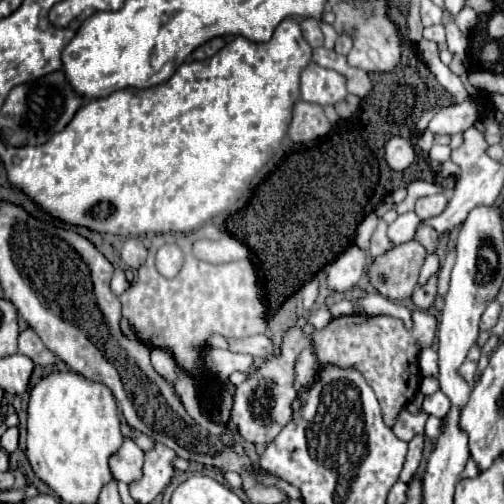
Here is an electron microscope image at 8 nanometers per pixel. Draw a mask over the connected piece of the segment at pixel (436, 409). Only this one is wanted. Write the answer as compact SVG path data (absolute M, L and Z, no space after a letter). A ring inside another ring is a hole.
M441 389L435 391L433 395L425 397L425 401L423 401L423 411L429 413L429 415L435 415L439 419L445 417L449 409L451 409L451 401L449 401L449 397Z

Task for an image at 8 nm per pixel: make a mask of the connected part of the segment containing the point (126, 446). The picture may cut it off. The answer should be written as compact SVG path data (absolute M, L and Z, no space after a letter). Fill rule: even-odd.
M125 439L121 445L121 451L109 459L109 467L117 481L131 485L141 479L143 461L145 461L143 449L139 449L131 439Z

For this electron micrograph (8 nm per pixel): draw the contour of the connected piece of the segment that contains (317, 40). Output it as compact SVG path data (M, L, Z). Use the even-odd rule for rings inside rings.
M303 19L301 21L301 29L303 29L303 37L311 47L321 47L323 45L323 33L317 25L315 19Z

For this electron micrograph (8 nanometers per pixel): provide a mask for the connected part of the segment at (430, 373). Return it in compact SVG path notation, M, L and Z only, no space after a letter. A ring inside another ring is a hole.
M427 347L419 353L419 371L423 377L439 377L437 351Z

